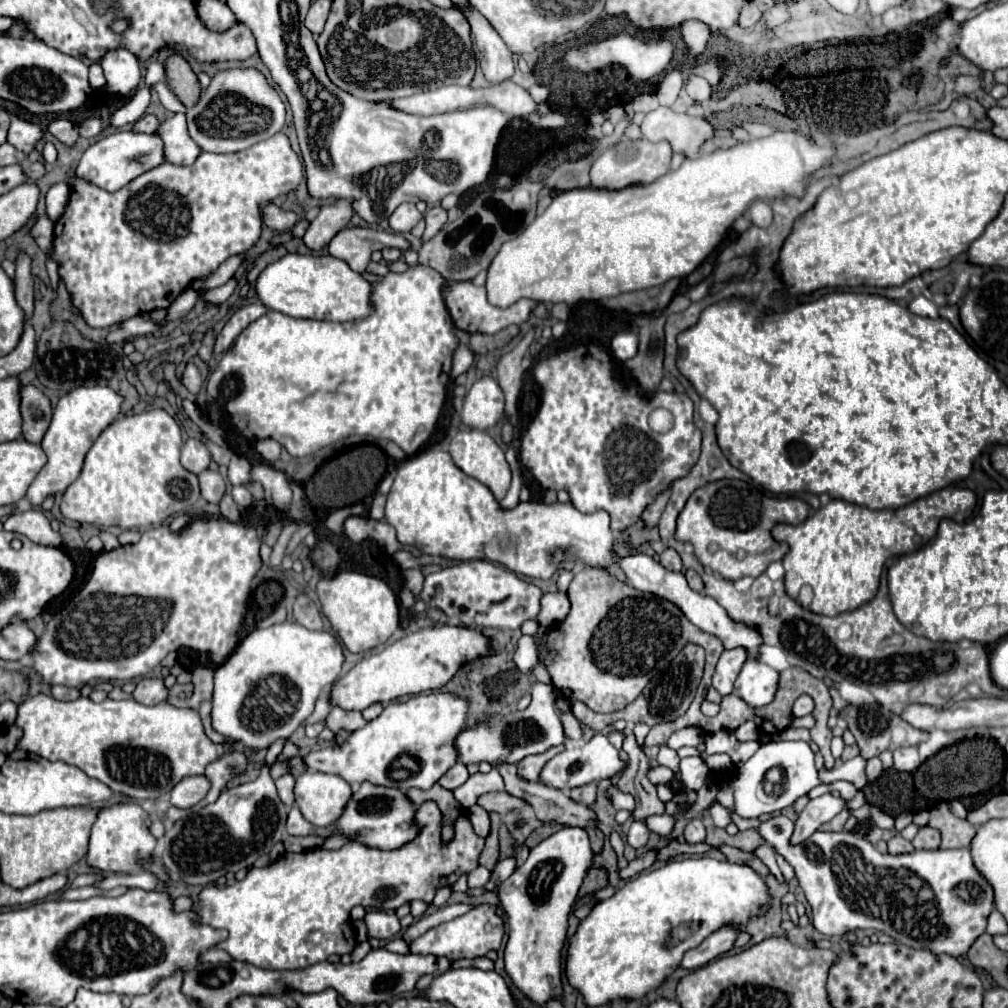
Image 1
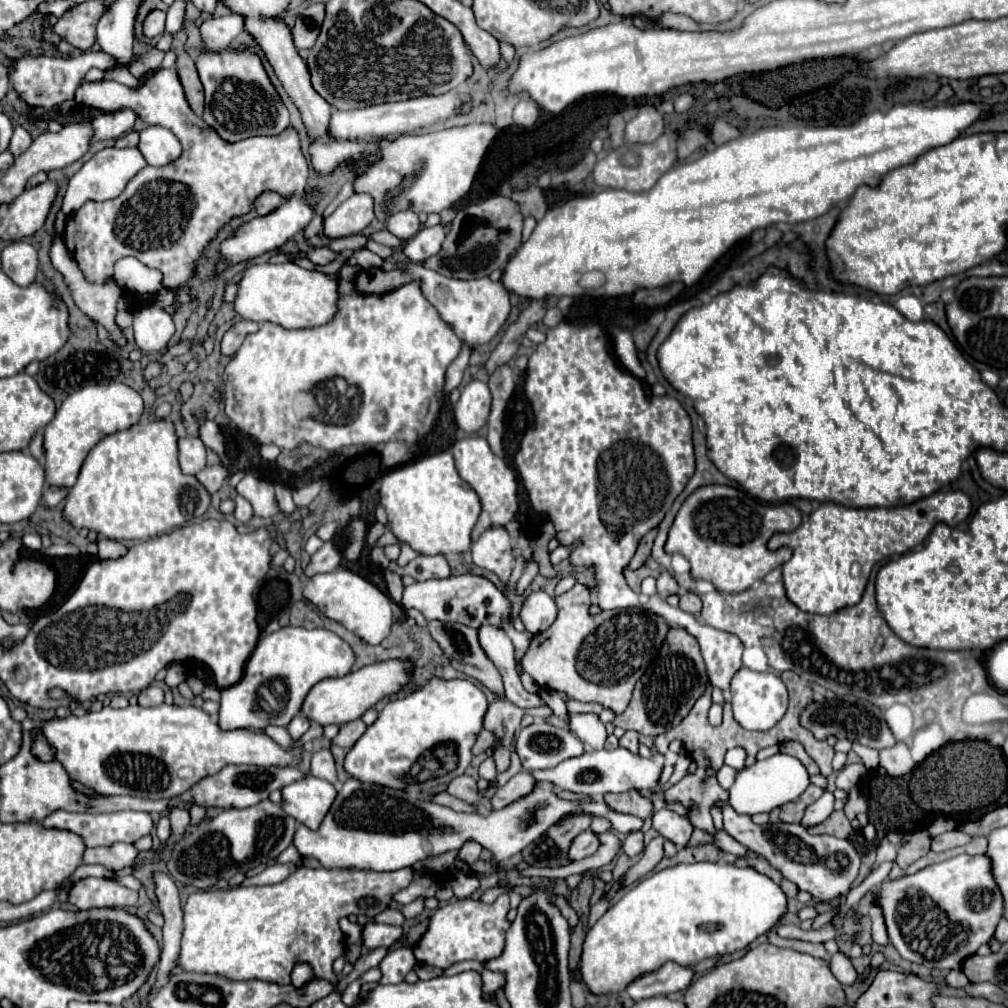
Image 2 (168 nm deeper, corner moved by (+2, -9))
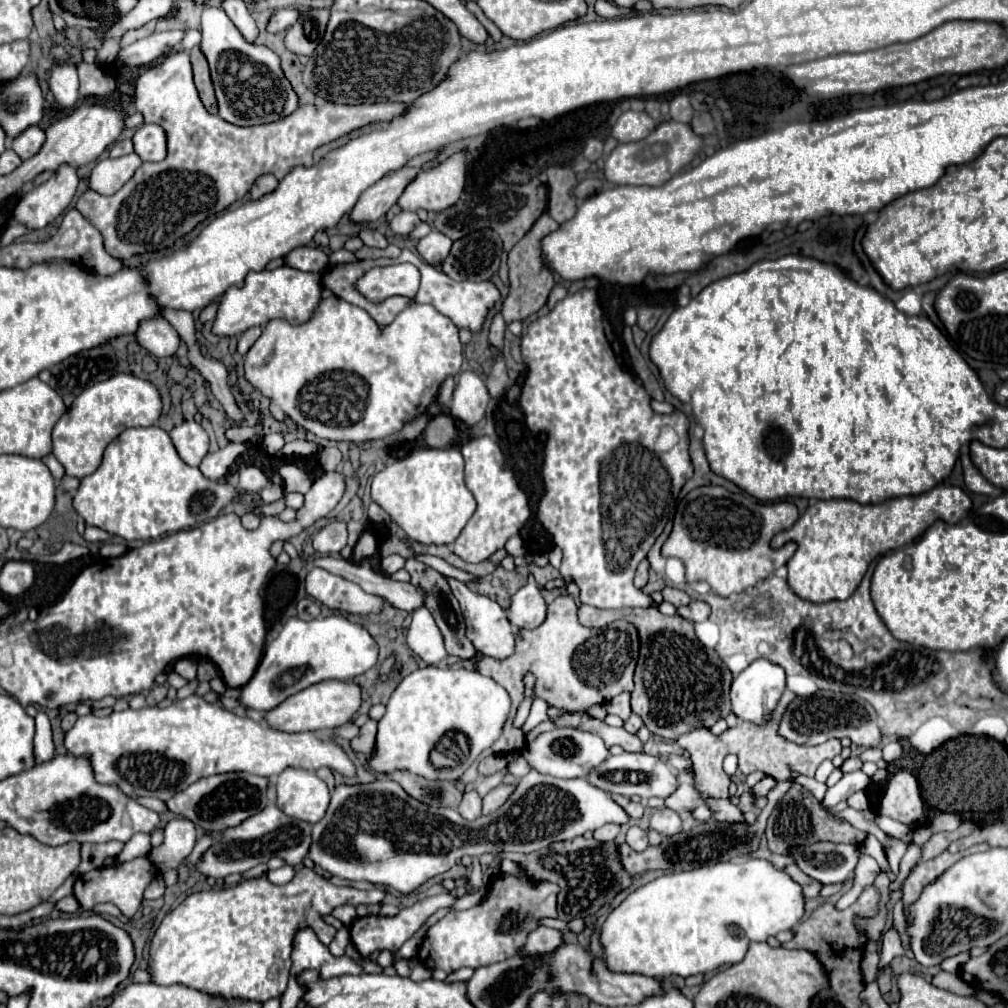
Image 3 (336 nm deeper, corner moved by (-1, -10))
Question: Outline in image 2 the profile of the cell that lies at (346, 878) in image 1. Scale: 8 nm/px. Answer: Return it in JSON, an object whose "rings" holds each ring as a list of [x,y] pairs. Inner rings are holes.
{"rings":[[[296,868],[286,880],[270,886],[244,886],[225,890],[204,890],[188,896],[184,904],[184,934],[180,950],[180,966],[188,972],[208,972],[228,976],[230,980],[266,980],[288,984],[296,964],[308,964],[316,976],[336,982],[332,962],[344,956],[344,935],[339,926],[340,918],[350,914],[366,914],[370,918],[384,912],[392,894],[412,882],[412,868],[393,872],[374,872],[358,868]]]}

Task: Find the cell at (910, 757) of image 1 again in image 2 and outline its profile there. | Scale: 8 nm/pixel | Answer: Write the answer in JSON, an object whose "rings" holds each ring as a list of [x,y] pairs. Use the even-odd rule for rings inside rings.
{"rings":[[[898,742],[892,748],[886,748],[884,752],[880,752],[880,766],[888,772],[888,776],[892,778],[900,778],[912,772],[912,768],[916,766],[916,762],[910,756],[910,750],[906,744]]]}

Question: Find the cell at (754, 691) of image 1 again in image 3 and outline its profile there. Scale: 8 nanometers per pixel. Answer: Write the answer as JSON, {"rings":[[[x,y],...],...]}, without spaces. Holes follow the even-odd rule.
{"rings":[[[755,659],[741,675],[735,677],[735,681],[731,685],[733,713],[743,721],[763,725],[763,723],[769,721],[771,711],[779,703],[783,691],[785,691],[785,671],[779,665],[775,665],[775,663],[767,661],[767,659]]]}

